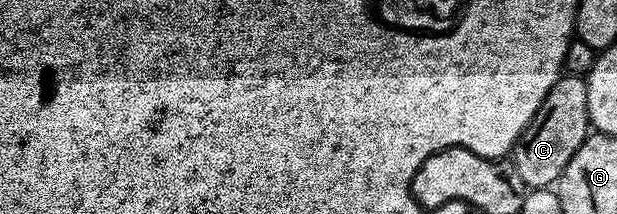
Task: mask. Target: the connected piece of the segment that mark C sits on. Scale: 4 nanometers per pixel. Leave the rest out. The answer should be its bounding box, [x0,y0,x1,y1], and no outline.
[513,74,590,189]

